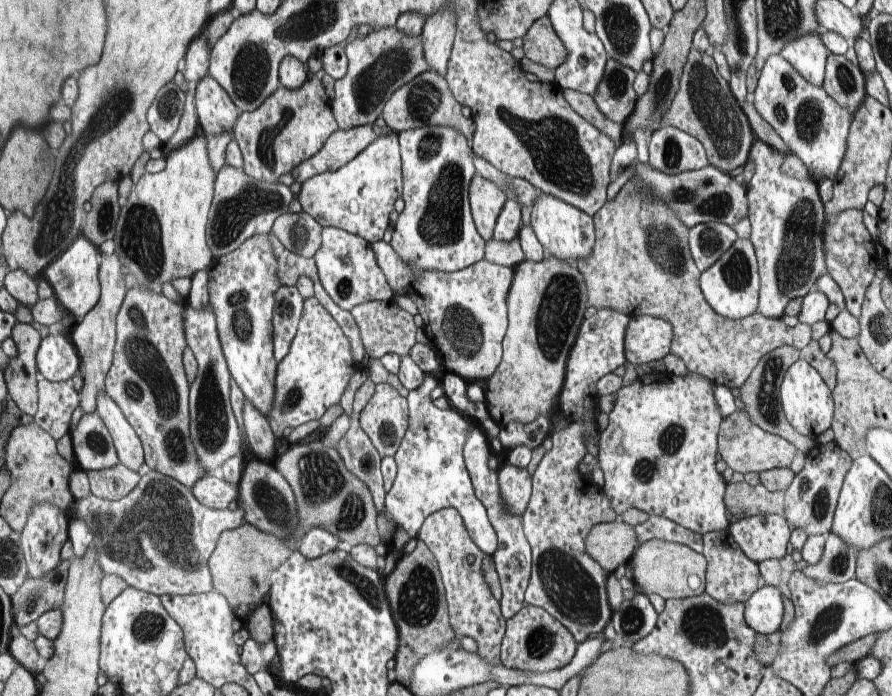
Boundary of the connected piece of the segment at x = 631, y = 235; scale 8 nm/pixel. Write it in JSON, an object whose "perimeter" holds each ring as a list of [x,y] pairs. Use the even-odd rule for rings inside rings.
{"perimeter":[[[632,177],[614,199],[593,219],[597,221],[597,246],[588,258],[576,262],[596,310],[608,308],[630,316],[648,315],[673,325],[670,354],[680,358],[689,372],[701,374],[716,385],[739,388],[758,363],[781,346],[802,350],[811,341],[811,326],[787,326],[758,312],[742,320],[730,320],[710,308],[701,291],[701,270],[690,250],[690,227],[668,204],[654,198],[640,178]]]}

